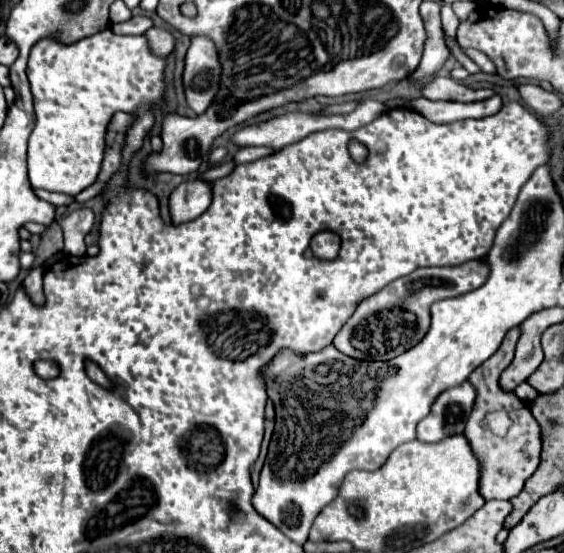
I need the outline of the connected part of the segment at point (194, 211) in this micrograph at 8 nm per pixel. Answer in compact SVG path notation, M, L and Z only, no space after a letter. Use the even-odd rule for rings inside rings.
M194 179L180 183L170 195L170 213L174 225L200 217L212 203L212 183Z

